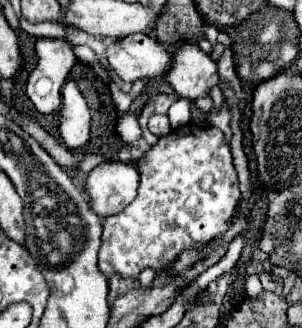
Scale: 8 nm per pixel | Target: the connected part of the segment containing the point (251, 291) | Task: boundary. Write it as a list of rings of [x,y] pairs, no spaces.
[[[247,276],[247,280],[245,280],[245,290],[247,290],[247,296],[257,298],[257,296],[263,292],[263,286],[261,286],[261,282],[259,282],[257,276]]]

